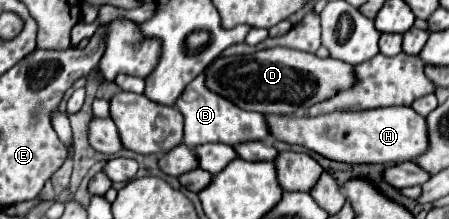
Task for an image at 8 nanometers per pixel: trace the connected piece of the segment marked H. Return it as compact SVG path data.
M410 106L396 108L374 108L362 112L332 112L324 116L266 116L270 132L276 140L288 144L306 146L324 158L350 162L350 164L372 164L372 162L406 162L416 160L428 150L428 124Z

